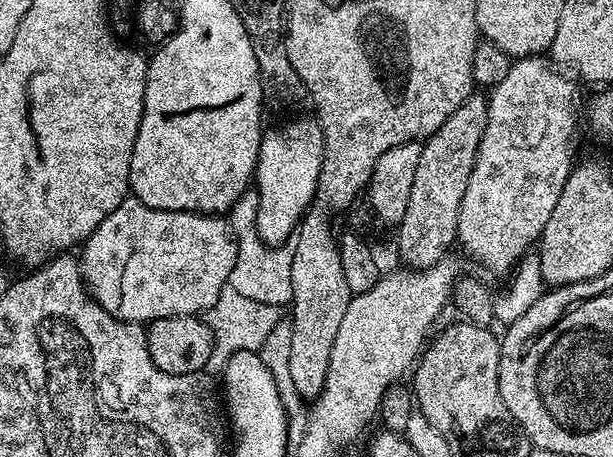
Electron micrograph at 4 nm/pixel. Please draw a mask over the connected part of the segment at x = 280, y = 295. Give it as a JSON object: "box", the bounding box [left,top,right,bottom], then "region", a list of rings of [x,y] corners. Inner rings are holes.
{"box":[228,188,293,307],"region":[[[255,188],[245,191],[235,202],[228,214],[229,227],[237,239],[235,266],[229,275],[228,287],[246,295],[247,298],[261,302],[263,305],[284,307],[293,299],[291,290],[291,258],[292,249],[285,246],[272,247],[264,243],[256,228],[259,194]]]}

